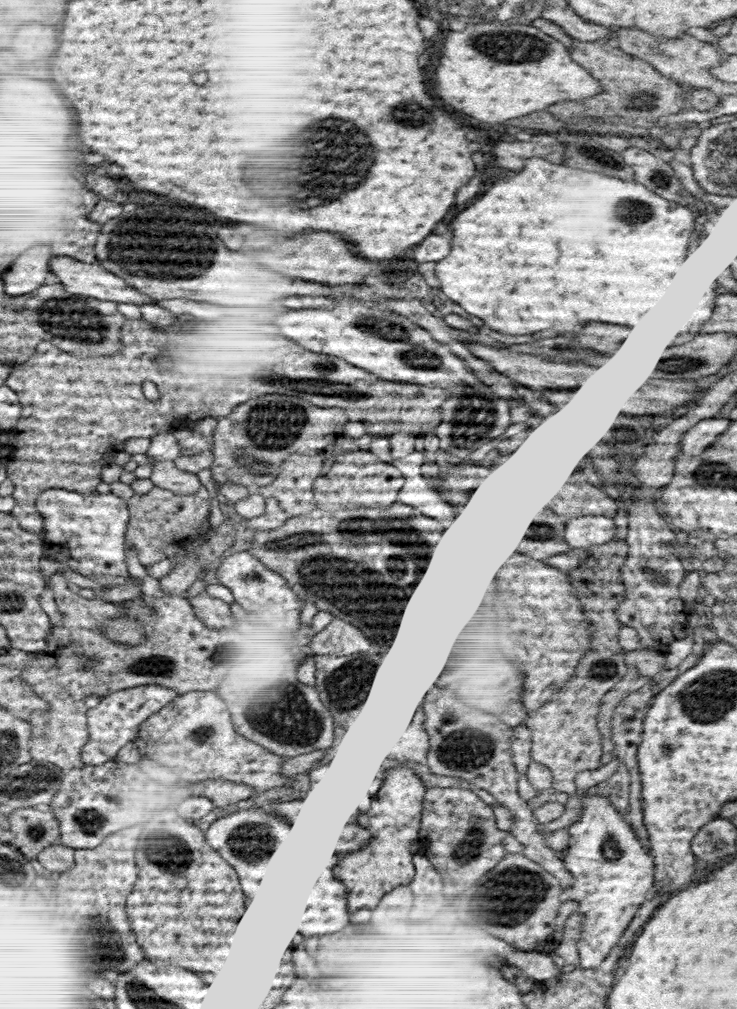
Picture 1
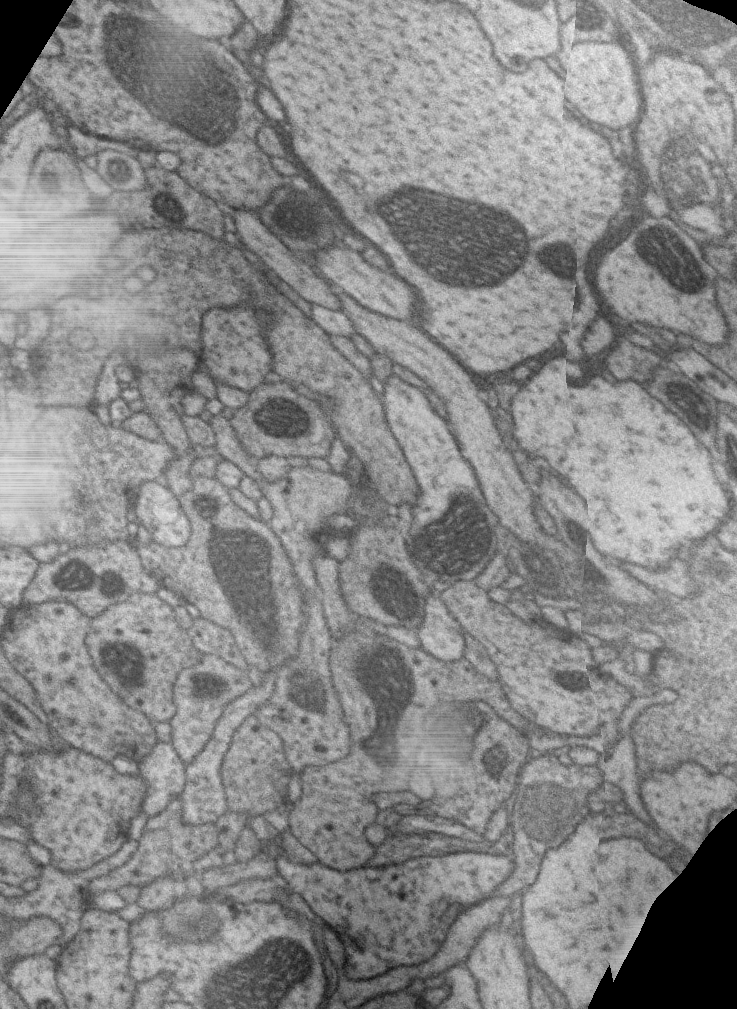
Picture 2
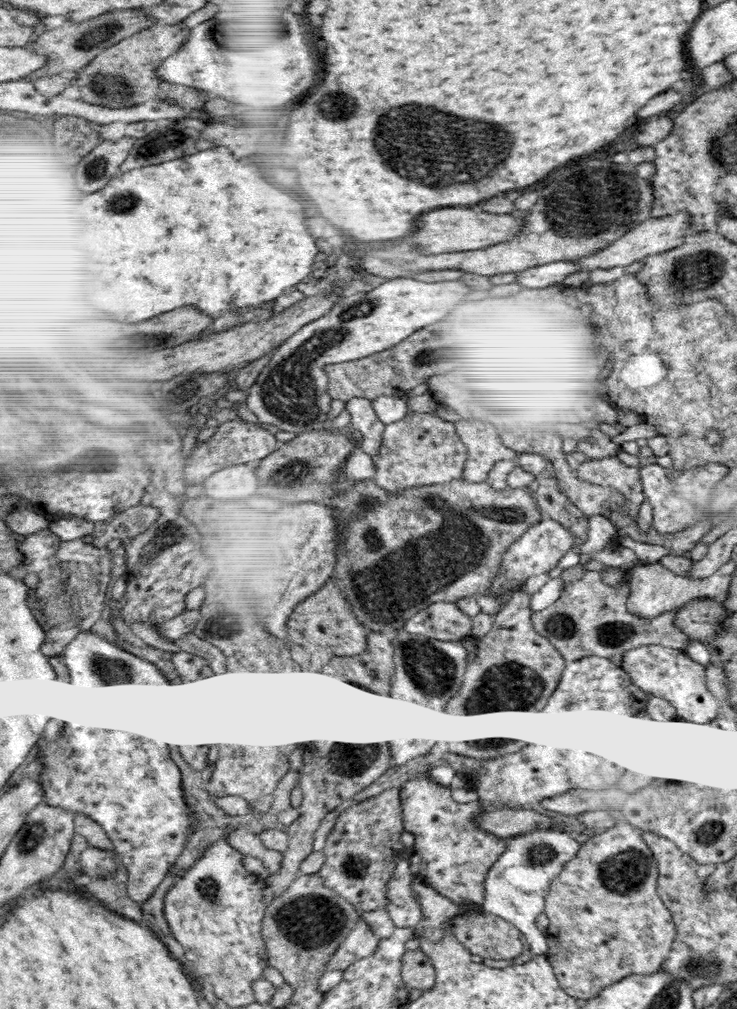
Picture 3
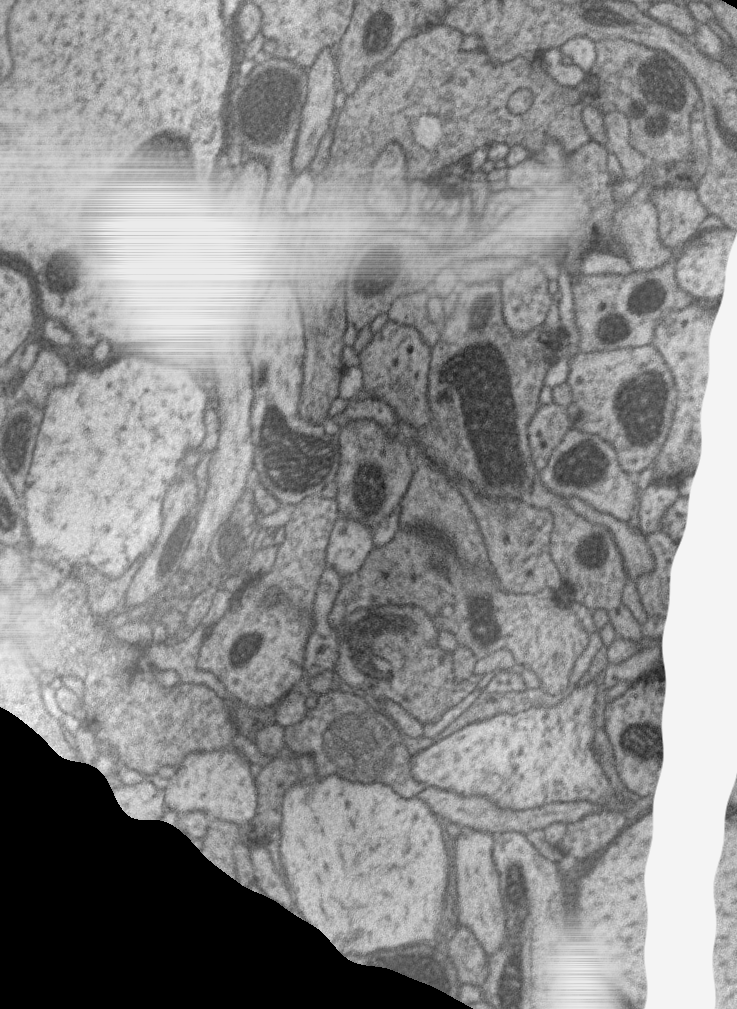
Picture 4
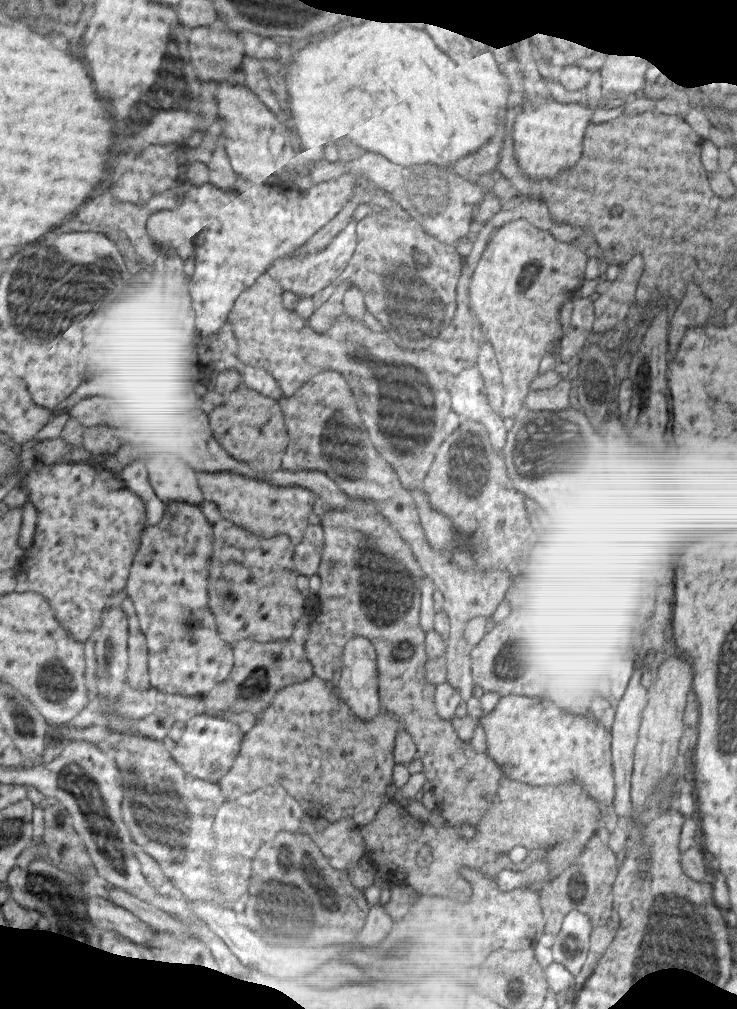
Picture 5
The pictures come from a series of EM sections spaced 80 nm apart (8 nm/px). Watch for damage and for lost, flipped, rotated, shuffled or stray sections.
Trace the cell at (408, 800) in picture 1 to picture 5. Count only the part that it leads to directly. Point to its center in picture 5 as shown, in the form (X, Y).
(87, 525)

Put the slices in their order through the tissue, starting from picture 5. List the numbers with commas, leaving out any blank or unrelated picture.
5, 2, 4, 3, 1

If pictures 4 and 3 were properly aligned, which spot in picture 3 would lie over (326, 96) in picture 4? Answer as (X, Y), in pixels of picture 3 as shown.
(627, 252)

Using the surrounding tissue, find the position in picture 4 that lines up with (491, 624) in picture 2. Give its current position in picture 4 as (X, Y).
(300, 549)

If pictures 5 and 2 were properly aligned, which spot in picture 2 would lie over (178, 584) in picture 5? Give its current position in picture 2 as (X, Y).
(94, 703)

